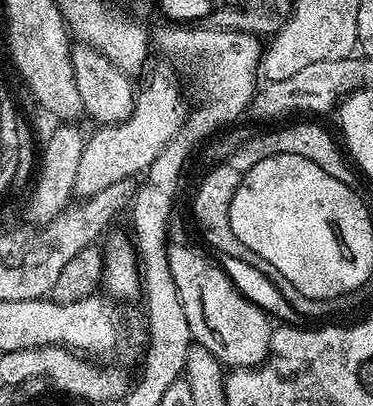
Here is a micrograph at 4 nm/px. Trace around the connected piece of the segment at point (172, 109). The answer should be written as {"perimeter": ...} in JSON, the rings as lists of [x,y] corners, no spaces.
{"perimeter":[[[166,64],[160,65],[149,76],[146,85],[137,89],[134,109],[124,122],[95,127],[95,132],[90,132],[85,137],[83,153],[77,163],[73,193],[75,197],[90,197],[120,179],[145,173],[160,150],[169,144],[182,128],[188,105],[184,102],[176,76],[170,68],[172,66]]]}

